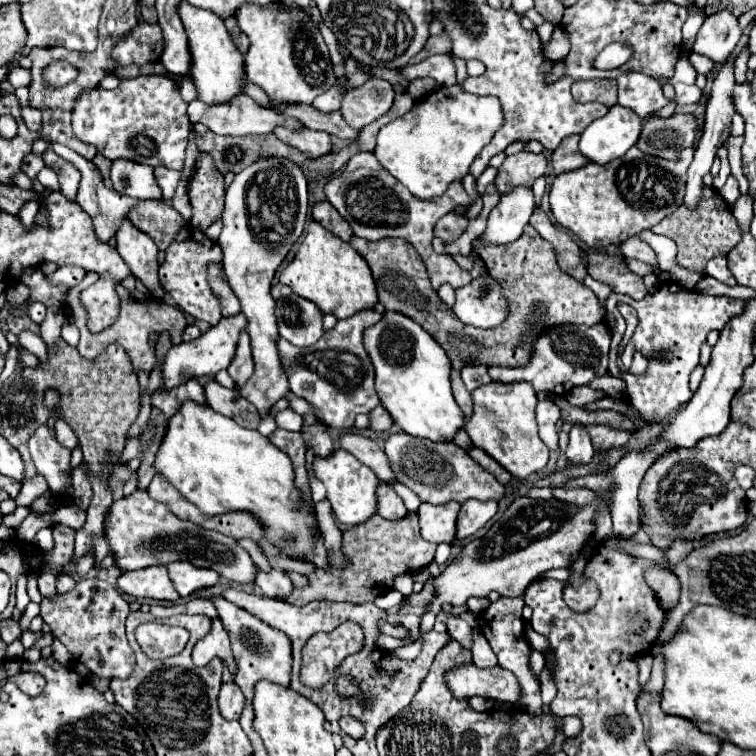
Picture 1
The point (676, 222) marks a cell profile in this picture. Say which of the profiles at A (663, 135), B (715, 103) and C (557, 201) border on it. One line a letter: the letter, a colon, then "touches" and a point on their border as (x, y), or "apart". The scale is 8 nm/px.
A: apart
B: touches (698, 202)
C: touches (667, 215)

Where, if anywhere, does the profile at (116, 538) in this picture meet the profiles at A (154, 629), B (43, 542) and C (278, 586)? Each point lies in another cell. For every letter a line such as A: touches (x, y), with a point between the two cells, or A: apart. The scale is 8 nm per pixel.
A: apart
B: apart
C: touches (254, 575)

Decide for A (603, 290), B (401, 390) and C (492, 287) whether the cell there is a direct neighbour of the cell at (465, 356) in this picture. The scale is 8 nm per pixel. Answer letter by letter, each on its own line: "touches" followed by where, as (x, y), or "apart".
A: touches (592, 293)
B: touches (426, 331)
C: touches (486, 328)

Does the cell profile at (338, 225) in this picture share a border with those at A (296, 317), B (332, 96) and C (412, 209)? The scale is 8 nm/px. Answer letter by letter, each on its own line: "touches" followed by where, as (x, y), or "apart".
A: apart
B: apart
C: touches (341, 216)

